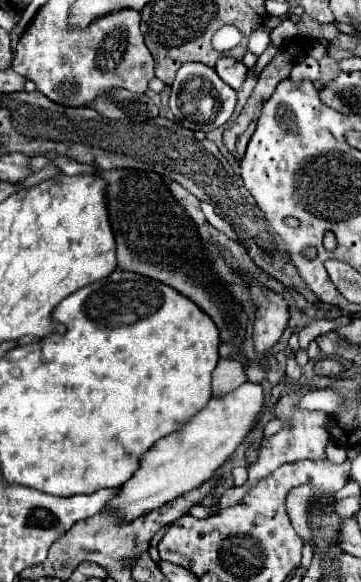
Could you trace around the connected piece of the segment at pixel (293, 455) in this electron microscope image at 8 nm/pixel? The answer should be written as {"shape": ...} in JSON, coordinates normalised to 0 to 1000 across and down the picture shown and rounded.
{"shape":[[[853,665],[820,668],[803,679],[776,682],[770,699],[765,699],[765,716],[803,716],[809,720],[809,737],[803,741],[776,741],[753,751],[731,751],[715,771],[715,792],[704,799],[693,799],[687,806],[687,823],[673,835],[643,837],[620,845],[607,859],[612,875],[648,869],[662,864],[695,837],[704,837],[726,820],[742,820],[759,806],[770,806],[787,796],[809,796],[809,792],[831,792],[831,789],[864,789],[864,792],[898,792],[903,789],[903,765],[914,758],[914,747],[903,741],[903,723],[909,713],[898,706],[848,706],[848,703],[825,703],[820,692],[831,689],[837,675],[848,675]]]}

